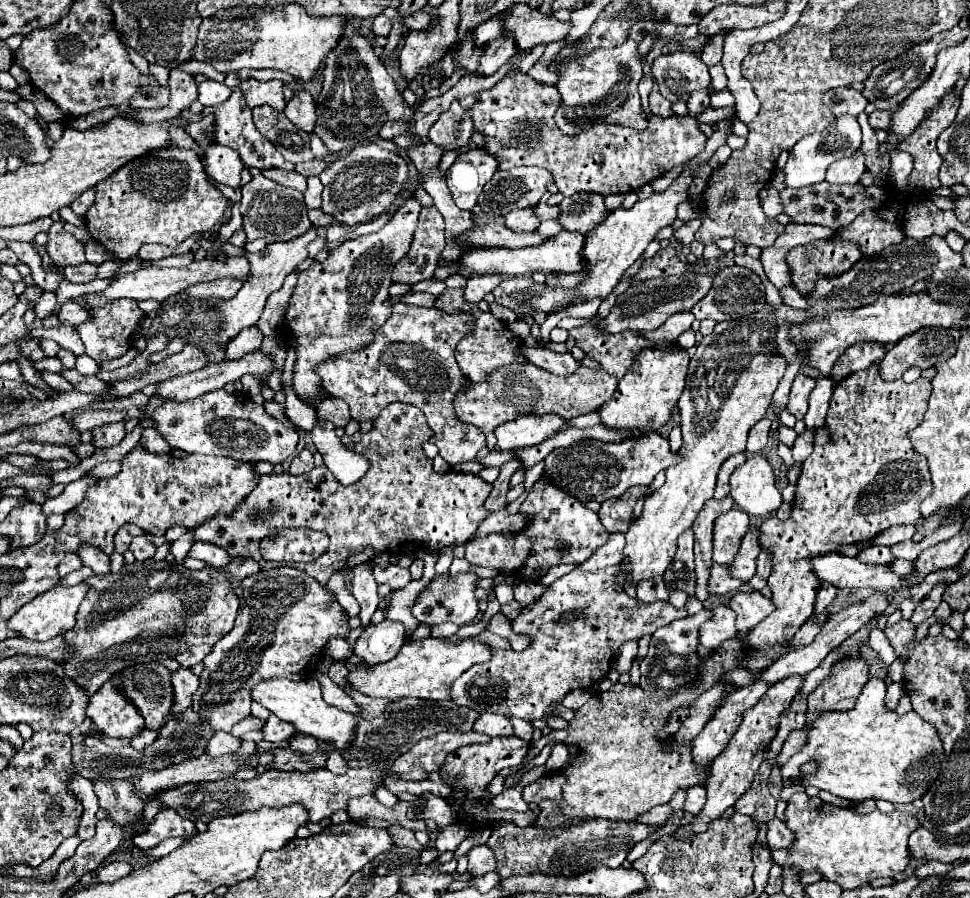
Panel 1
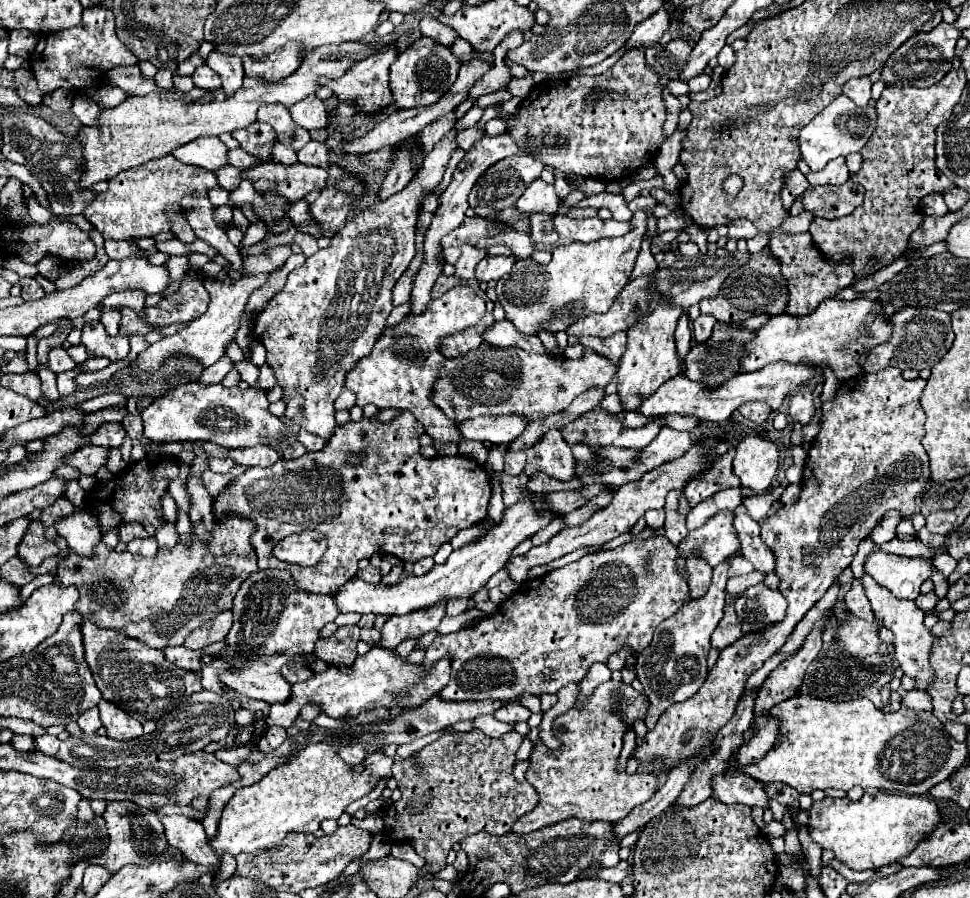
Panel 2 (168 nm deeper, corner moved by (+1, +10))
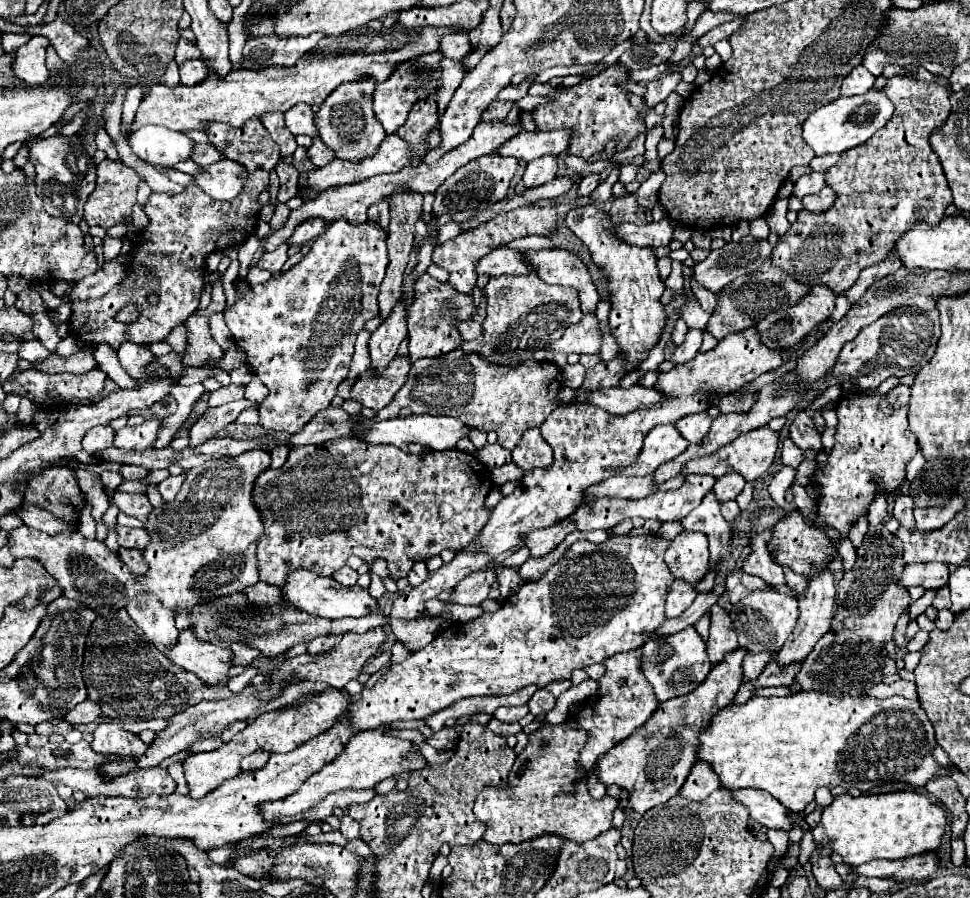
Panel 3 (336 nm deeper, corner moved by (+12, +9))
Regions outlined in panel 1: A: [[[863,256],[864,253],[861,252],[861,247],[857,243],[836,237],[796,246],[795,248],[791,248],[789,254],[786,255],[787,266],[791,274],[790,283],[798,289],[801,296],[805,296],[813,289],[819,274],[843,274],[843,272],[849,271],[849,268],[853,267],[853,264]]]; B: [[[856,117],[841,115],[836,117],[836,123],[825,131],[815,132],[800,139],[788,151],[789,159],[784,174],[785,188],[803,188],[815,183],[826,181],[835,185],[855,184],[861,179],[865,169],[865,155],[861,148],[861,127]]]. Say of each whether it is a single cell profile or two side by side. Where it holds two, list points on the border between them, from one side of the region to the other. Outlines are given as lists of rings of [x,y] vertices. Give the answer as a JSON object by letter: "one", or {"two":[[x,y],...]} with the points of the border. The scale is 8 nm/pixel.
{"A":"one","B":{"two":[[858,149],[850,155],[845,155],[835,160],[825,171],[826,179]]}}

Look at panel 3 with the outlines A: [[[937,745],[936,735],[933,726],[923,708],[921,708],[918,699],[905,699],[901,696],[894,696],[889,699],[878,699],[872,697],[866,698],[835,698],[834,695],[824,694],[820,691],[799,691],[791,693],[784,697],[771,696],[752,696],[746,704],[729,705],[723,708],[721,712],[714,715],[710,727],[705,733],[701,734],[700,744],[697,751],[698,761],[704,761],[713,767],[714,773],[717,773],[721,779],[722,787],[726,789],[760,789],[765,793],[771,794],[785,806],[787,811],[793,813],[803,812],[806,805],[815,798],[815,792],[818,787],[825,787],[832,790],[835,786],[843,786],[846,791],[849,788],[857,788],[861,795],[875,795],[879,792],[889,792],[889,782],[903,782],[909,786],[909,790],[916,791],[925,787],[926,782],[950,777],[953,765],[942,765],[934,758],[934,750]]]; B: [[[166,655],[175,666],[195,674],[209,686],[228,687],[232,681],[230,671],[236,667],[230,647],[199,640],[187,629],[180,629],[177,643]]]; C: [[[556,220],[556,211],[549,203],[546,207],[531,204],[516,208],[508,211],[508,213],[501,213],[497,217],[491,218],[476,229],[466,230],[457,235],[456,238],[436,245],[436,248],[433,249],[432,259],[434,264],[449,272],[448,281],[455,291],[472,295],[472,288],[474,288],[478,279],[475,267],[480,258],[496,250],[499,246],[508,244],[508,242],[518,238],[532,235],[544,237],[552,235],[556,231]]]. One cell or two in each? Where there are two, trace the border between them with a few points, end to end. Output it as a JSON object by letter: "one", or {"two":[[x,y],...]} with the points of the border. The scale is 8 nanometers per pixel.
{"A":"one","B":"one","C":"one"}

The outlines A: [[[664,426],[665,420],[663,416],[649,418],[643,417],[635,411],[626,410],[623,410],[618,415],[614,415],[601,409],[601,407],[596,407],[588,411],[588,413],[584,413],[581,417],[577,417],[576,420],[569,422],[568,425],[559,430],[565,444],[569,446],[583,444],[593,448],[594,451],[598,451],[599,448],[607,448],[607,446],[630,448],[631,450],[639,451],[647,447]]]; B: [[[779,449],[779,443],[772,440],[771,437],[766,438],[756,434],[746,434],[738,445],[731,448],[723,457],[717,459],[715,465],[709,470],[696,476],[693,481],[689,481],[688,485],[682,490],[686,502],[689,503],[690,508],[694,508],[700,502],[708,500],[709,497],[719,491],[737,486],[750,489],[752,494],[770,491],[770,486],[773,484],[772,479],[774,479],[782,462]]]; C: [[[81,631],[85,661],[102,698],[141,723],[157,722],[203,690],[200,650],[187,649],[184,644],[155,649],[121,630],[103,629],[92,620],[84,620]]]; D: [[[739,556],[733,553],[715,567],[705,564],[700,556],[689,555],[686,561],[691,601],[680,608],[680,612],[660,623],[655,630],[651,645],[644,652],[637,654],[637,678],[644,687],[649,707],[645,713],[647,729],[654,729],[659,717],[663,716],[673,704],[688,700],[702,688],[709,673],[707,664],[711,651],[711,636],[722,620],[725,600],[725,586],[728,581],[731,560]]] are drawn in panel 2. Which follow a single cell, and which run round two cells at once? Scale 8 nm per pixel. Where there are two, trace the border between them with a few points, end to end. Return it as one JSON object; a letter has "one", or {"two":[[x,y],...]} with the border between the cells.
{"A":{"two":[[618,415],[624,423],[633,427],[637,427],[650,420]]},"B":{"two":[[734,447],[731,466],[741,485]]},"C":{"two":[[163,650],[163,655],[175,664],[183,668],[200,670]]},"D":{"two":[[713,568],[710,582],[703,595],[691,600]]}}

